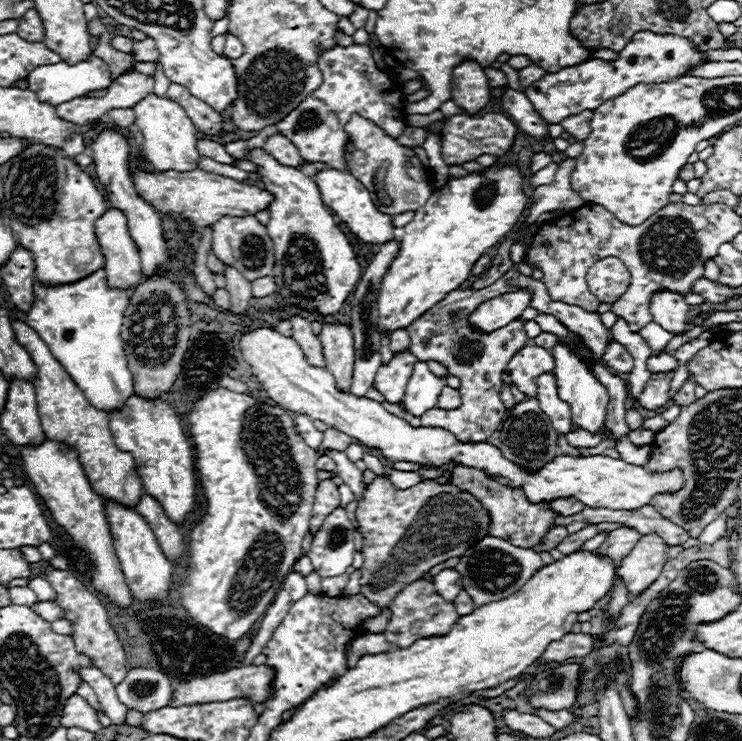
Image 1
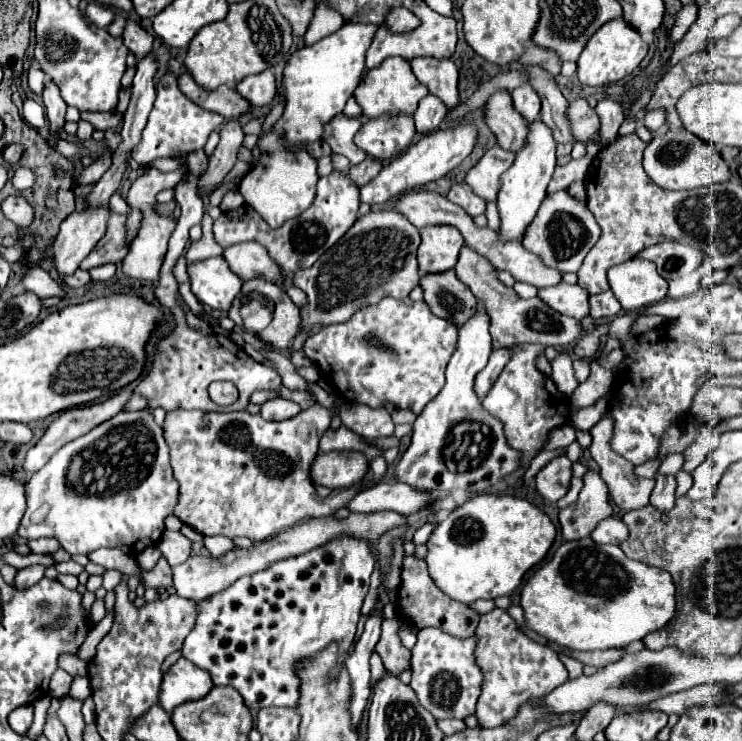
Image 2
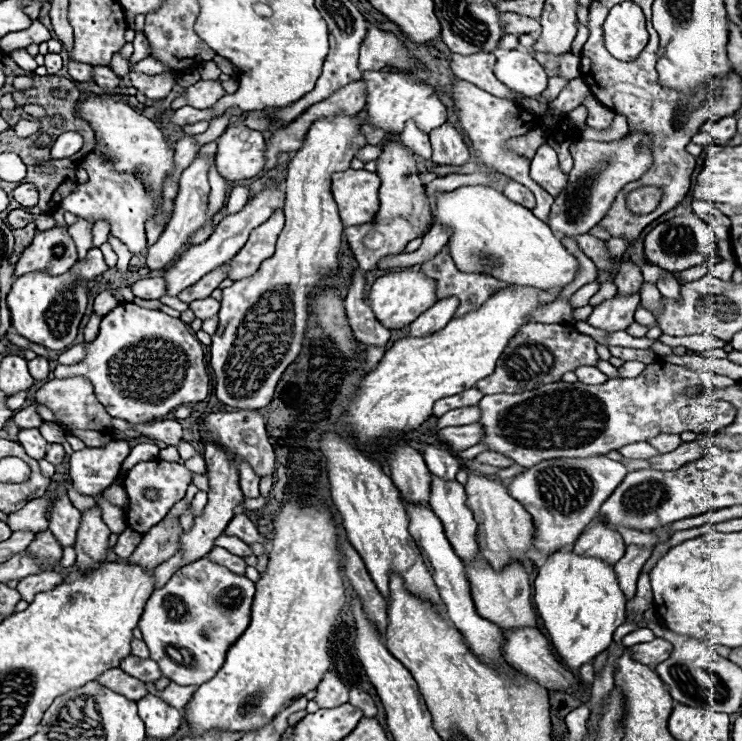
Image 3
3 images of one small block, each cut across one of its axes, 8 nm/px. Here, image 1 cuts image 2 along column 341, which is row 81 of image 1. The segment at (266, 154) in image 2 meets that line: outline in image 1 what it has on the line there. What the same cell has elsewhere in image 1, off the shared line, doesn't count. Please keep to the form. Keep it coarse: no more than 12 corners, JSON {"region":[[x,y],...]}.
{"region":[[94,54],[60,60],[28,74],[40,100],[56,106],[110,88],[106,62]]}

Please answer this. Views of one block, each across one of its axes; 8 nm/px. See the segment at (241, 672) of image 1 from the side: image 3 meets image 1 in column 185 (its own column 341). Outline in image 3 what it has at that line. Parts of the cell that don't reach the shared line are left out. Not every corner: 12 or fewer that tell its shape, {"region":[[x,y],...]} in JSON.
{"region":[[328,672],[316,688],[320,708],[348,702],[348,688]]}

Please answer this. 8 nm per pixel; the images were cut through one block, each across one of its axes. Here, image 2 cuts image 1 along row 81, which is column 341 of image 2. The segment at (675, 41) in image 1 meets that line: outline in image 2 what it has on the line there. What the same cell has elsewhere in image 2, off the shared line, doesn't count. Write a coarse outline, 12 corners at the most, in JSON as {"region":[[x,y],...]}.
{"region":[[338,538],[198,604],[182,654],[250,710],[356,636],[374,558]]}

